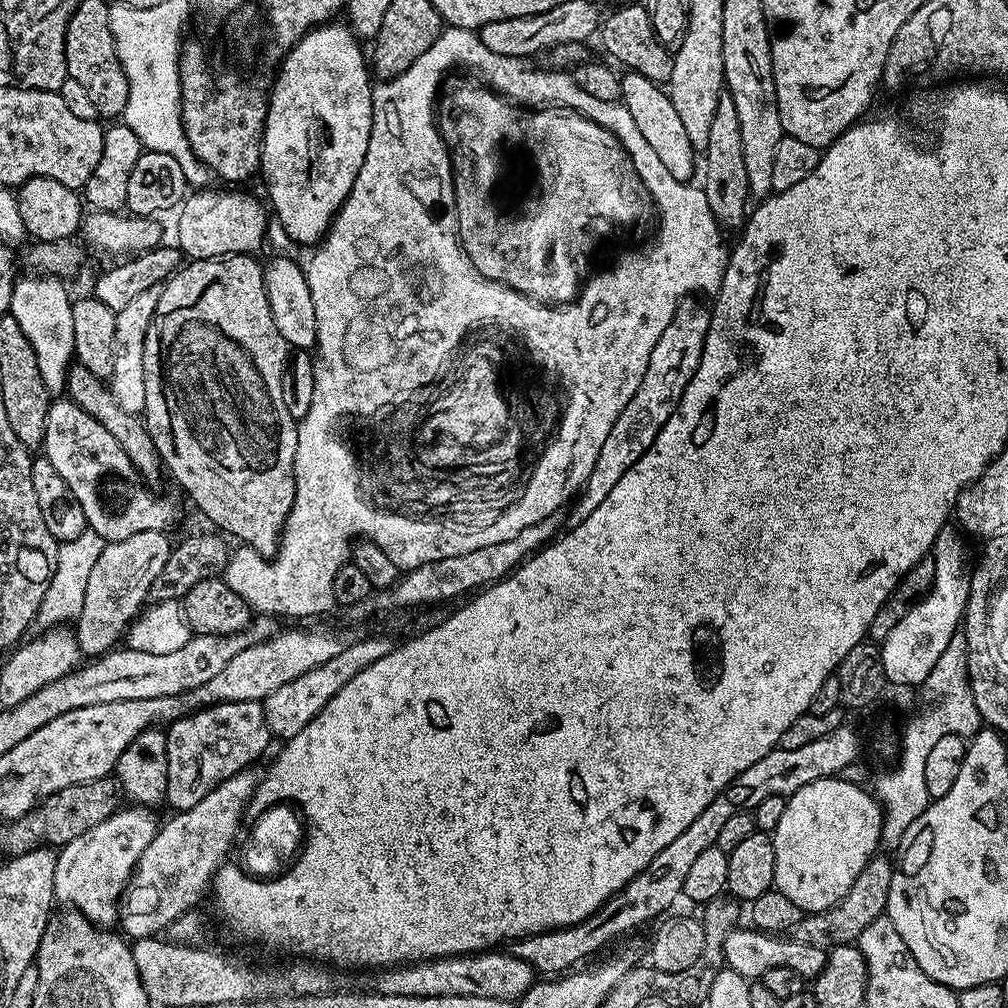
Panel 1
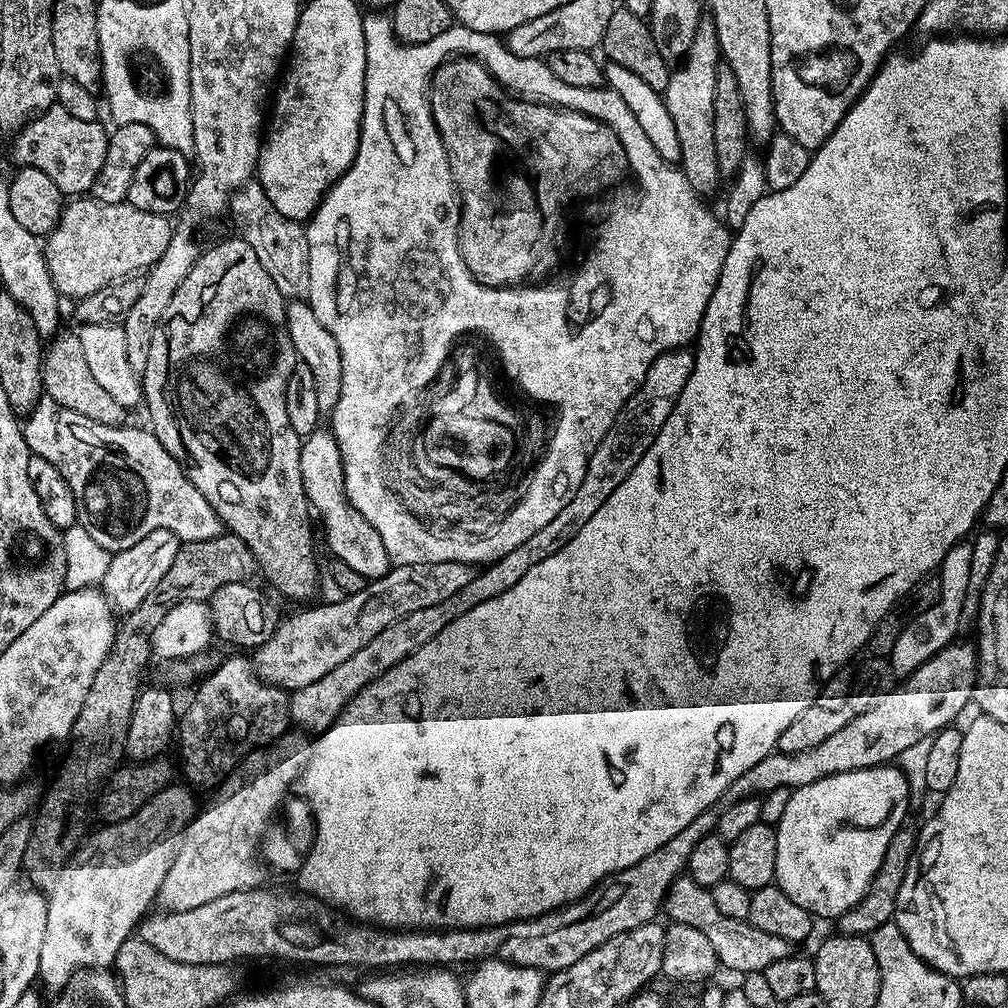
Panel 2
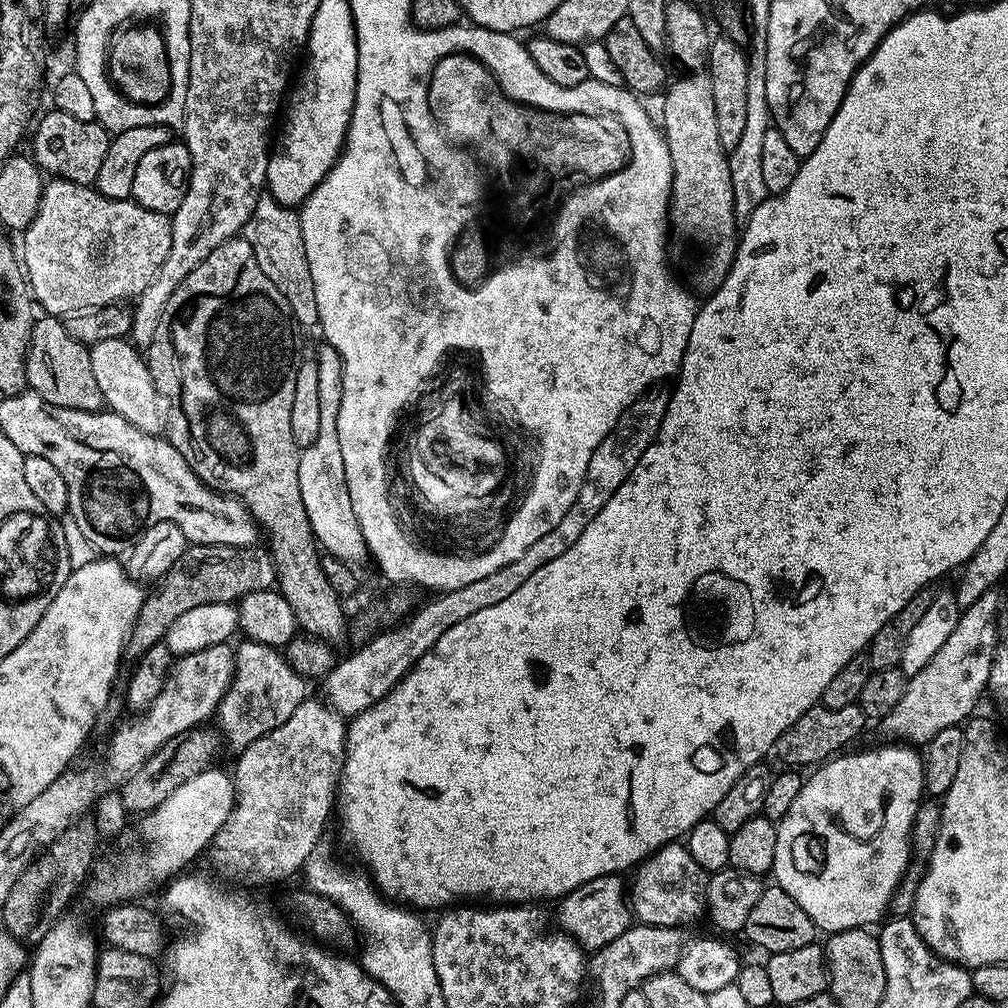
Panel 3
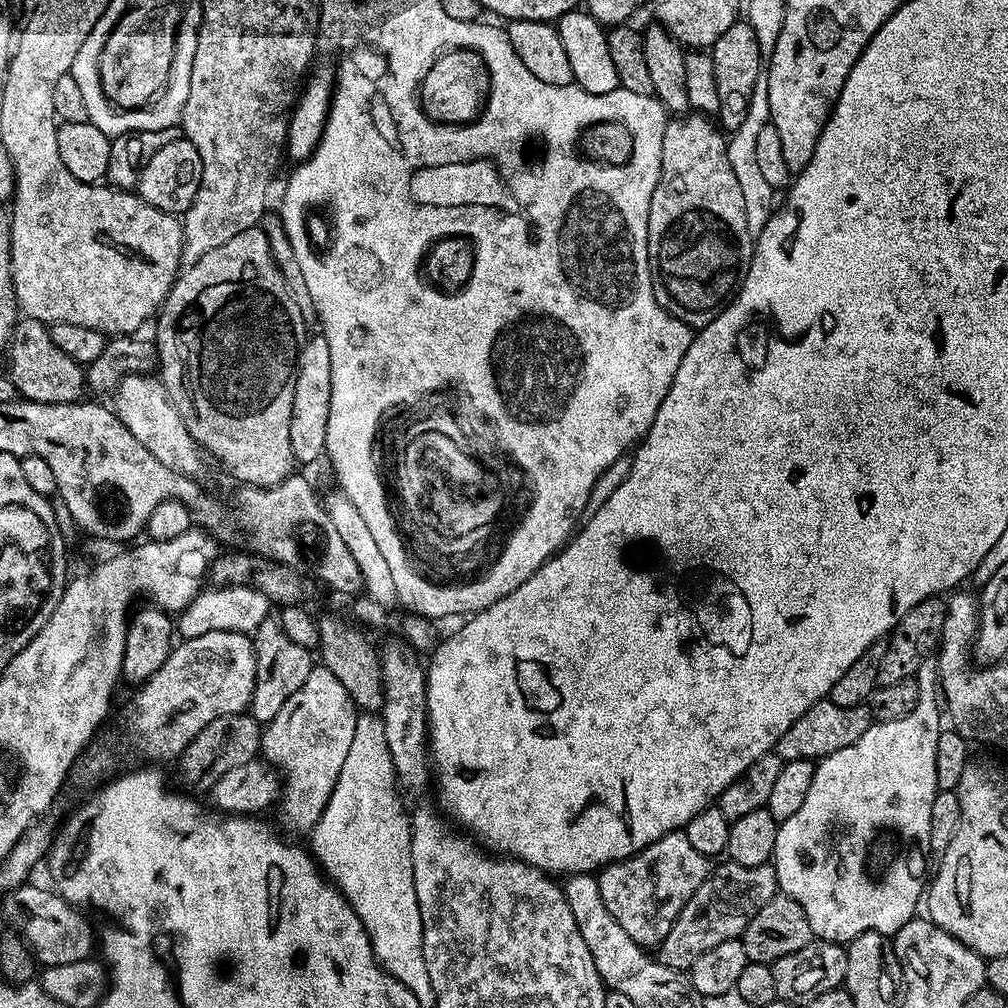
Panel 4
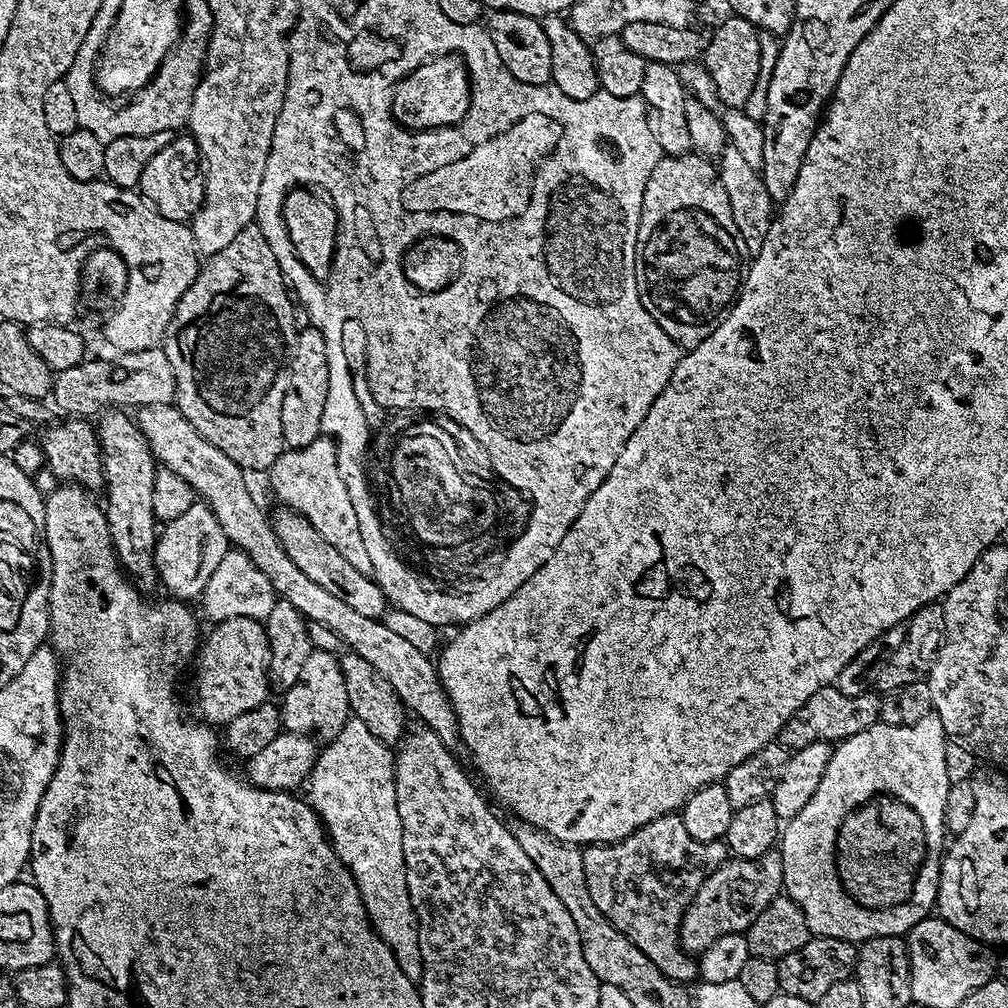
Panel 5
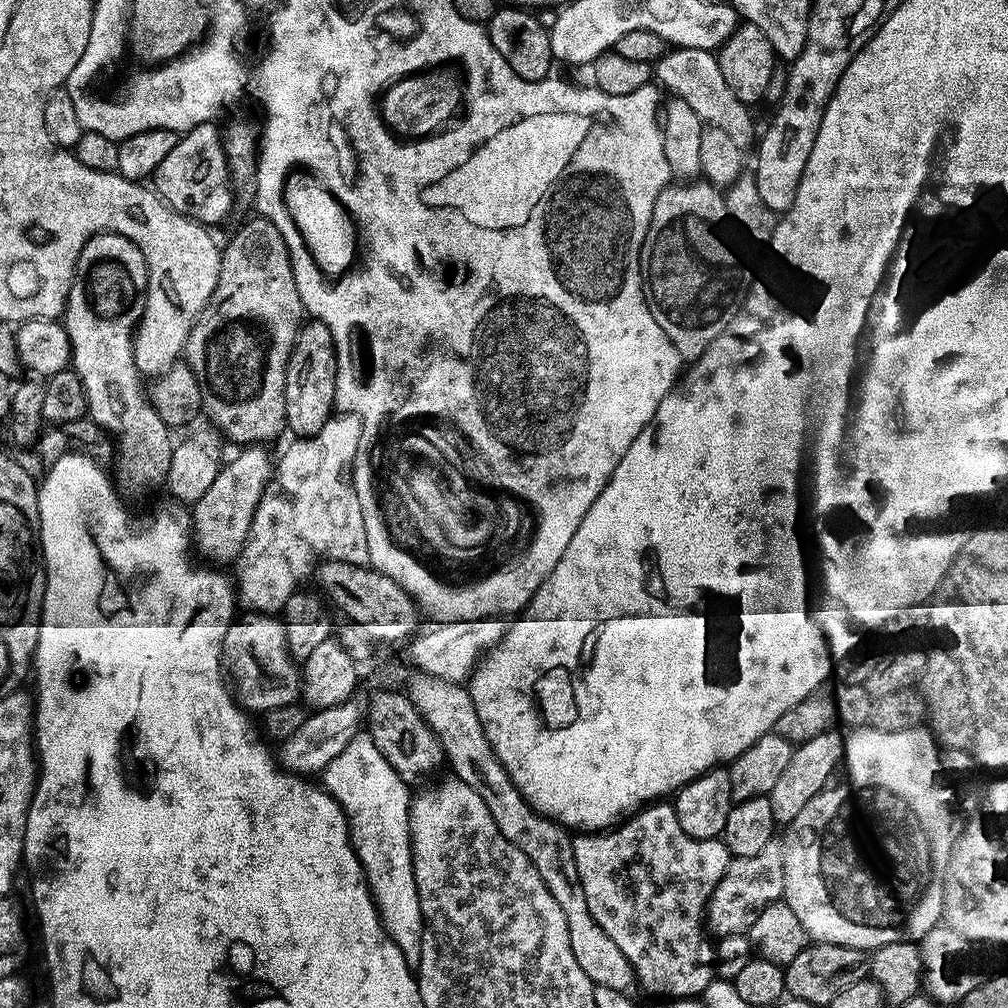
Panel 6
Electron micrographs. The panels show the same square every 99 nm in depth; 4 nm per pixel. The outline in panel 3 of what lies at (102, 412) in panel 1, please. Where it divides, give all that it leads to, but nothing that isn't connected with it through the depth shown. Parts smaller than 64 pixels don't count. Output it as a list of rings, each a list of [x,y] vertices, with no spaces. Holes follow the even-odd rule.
[[[41,315],[32,325],[28,353],[26,354],[26,378],[28,388],[37,392],[46,402],[70,410],[98,412],[105,407],[102,390],[94,378],[94,366],[90,366],[90,348],[70,338],[64,320],[59,316]]]

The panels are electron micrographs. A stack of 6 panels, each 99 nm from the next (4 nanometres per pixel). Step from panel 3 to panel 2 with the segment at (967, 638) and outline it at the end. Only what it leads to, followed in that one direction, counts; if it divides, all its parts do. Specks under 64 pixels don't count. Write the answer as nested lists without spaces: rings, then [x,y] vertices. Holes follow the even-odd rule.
[[[958,643],[945,645],[921,668],[908,674],[901,688],[886,693],[869,712],[857,711],[851,722],[842,726],[838,734],[826,738],[826,742],[811,750],[802,750],[802,754],[774,751],[762,758],[762,762],[750,766],[746,774],[739,776],[725,790],[723,803],[730,805],[747,796],[759,798],[770,790],[799,790],[802,786],[818,783],[822,778],[846,776],[854,770],[891,765],[895,761],[892,759],[903,757],[914,742],[922,742],[943,728],[955,725],[964,707],[973,703],[972,692],[975,690],[978,667],[977,645]]]

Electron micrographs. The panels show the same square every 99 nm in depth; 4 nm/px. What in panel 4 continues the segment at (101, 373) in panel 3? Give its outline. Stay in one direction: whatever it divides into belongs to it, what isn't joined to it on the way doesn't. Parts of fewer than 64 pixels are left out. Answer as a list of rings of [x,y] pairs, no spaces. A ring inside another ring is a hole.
[[[152,374],[125,376],[115,387],[114,396],[116,416],[124,423],[126,430],[134,434],[135,439],[142,442],[142,446],[146,446],[150,454],[154,454],[154,458],[184,476],[199,477],[199,472],[204,468],[204,460],[206,461],[205,453],[186,430],[186,422],[182,422],[163,382]]]

